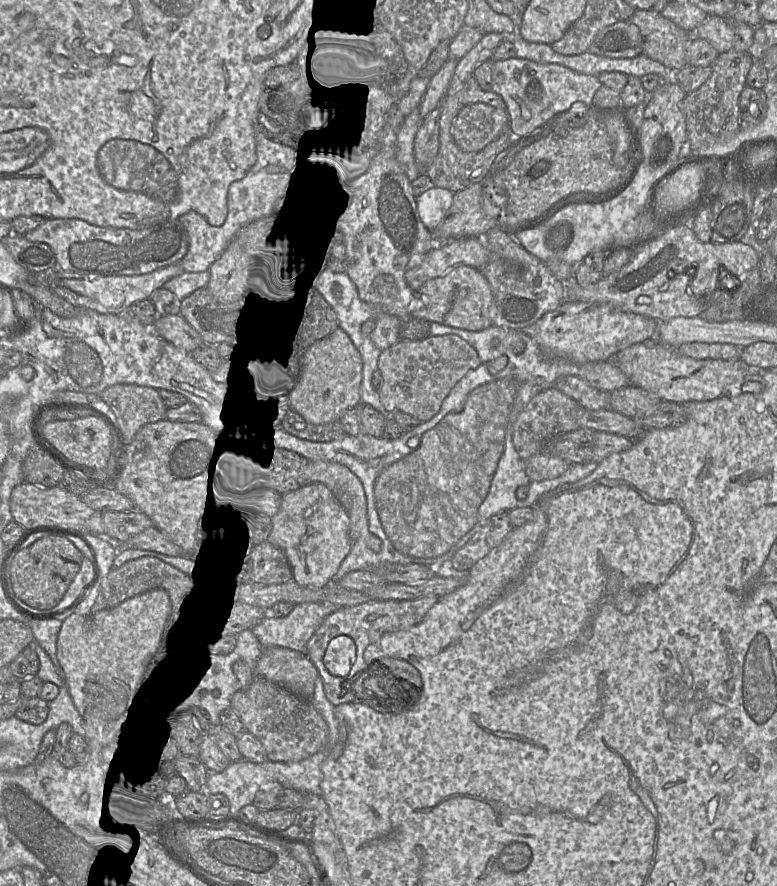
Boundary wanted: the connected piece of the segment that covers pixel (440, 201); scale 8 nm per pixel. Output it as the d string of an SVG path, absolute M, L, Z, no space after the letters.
M433 187L416 197L419 217L424 226L432 232L442 221L453 202L454 193L440 187Z

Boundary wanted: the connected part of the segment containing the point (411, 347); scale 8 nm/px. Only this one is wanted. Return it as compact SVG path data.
M457 335L428 336L416 341L399 340L383 350L378 359L378 371L382 375L382 384L377 390L380 401L389 415L403 412L426 422L439 412L444 399L458 381L479 364L476 350Z

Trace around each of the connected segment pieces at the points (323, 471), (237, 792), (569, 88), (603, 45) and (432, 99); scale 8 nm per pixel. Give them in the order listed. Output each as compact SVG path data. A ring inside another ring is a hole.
M309 460L303 472L303 484L312 483L324 484L347 511L350 518L351 543L354 540L363 539L372 551L379 553L382 549L382 541L369 530L367 498L360 479L348 467L340 463Z
M320 676L315 682L311 702L323 716L329 728L327 742L319 752L299 762L271 762L268 760L258 764L245 759L230 762L222 772L208 771L204 792L226 796L230 806L229 815L235 816L237 816L242 807L252 804L259 791L267 791L272 788L274 782L280 783L283 788L293 788L301 793L311 793L322 797L322 790L320 788L320 783L323 780L321 764L330 755L336 745L339 734L339 722L335 716L335 706L325 695L323 680Z
M517 57L492 62L492 91L503 98L509 117L510 133L515 137L532 134L553 116L556 118L565 114L575 102L582 102L589 107L583 109L598 109L593 106L593 97L600 86L597 76L581 74L560 64L537 63Z
M630 20L607 26L597 34L588 51L610 58L634 58L643 52L639 28Z
M448 58L437 73L429 80L423 98L418 106L420 115L426 117L434 108L439 107L446 97L447 88L455 72L458 60Z

